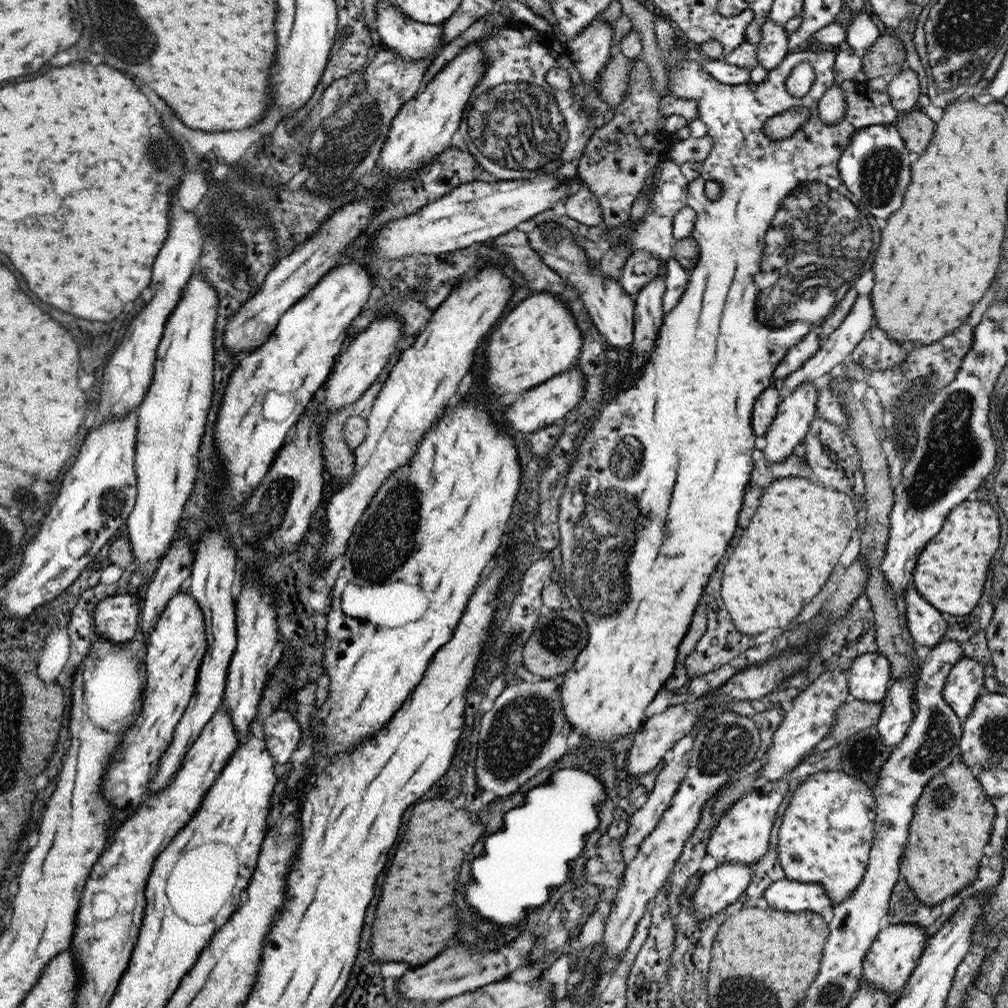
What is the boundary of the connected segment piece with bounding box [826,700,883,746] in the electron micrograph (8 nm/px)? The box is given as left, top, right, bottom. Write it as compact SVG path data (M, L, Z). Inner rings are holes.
M855 700L841 704L835 710L835 723L829 732L829 738L834 738L834 746L842 746L853 734L870 728L881 715L883 703Z

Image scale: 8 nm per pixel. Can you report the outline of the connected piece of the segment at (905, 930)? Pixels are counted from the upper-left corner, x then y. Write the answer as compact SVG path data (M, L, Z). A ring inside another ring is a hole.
M912 923L889 925L880 929L864 957L862 981L873 984L879 990L882 989L893 1000L898 998L910 973L924 952L927 939L925 928Z

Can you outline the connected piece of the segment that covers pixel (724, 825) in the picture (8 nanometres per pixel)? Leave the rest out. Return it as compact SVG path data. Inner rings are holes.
M786 779L774 780L774 782L757 785L744 798L736 801L725 815L719 817L719 822L706 846L707 859L711 859L716 866L724 863L754 864L762 858L768 851L772 826L774 826L778 808L788 794L788 789Z

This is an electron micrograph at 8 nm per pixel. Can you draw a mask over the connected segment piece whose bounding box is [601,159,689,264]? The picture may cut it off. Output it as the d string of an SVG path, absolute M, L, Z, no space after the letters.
M662 160L660 163L661 175L654 184L652 197L648 210L645 212L641 222L625 222L622 226L614 226L613 228L605 227L602 229L606 232L605 240L612 245L626 245L631 252L648 251L655 257L661 258L663 264L667 264L667 260L673 256L673 220L679 210L687 205L687 192L689 180L682 174L679 164L671 160Z

